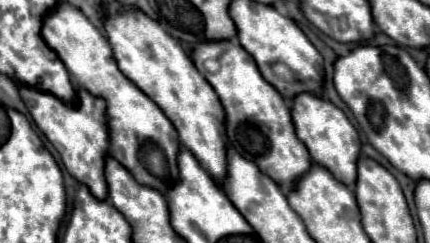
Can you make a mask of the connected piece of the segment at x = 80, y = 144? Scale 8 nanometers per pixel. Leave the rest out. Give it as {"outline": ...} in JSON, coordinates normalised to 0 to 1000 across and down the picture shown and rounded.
{"outline":[[[47,350],[47,399],[70,457],[88,531],[140,630],[153,704],[186,753],[205,761],[223,819],[251,811],[242,745],[242,646],[251,630],[251,531],[247,531],[247,424],[233,399],[214,399],[200,366],[181,366],[177,416],[144,416],[121,383],[98,383],[79,358]]]}

